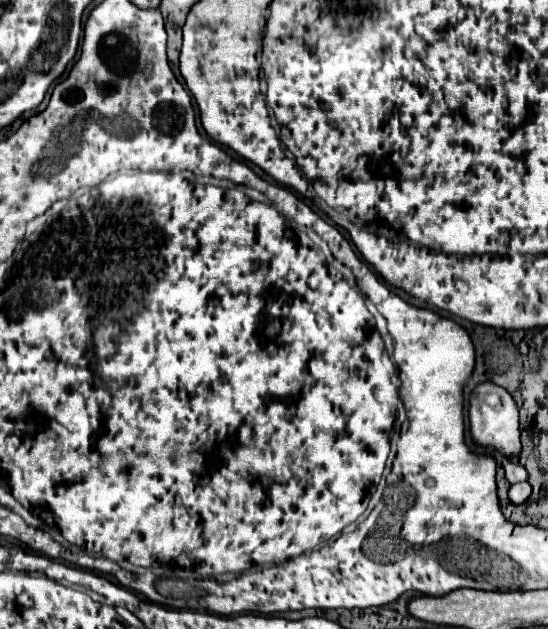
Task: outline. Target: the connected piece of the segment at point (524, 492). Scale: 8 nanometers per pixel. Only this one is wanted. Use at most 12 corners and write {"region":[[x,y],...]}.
{"region":[[517,482],[509,488],[513,504],[523,504],[531,494],[529,482]]}

